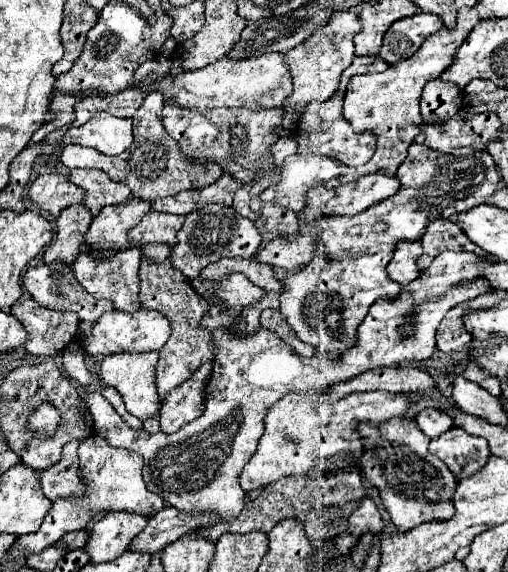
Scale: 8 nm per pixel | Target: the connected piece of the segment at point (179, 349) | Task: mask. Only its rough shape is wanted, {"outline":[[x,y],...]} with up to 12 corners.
{"outline":[[169,259],[141,261],[141,305],[163,313],[159,399],[215,359],[209,303]]}

